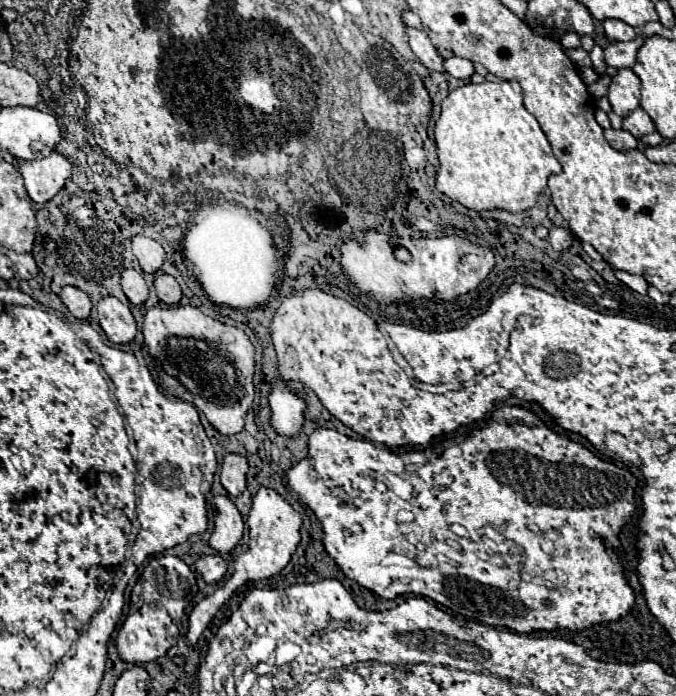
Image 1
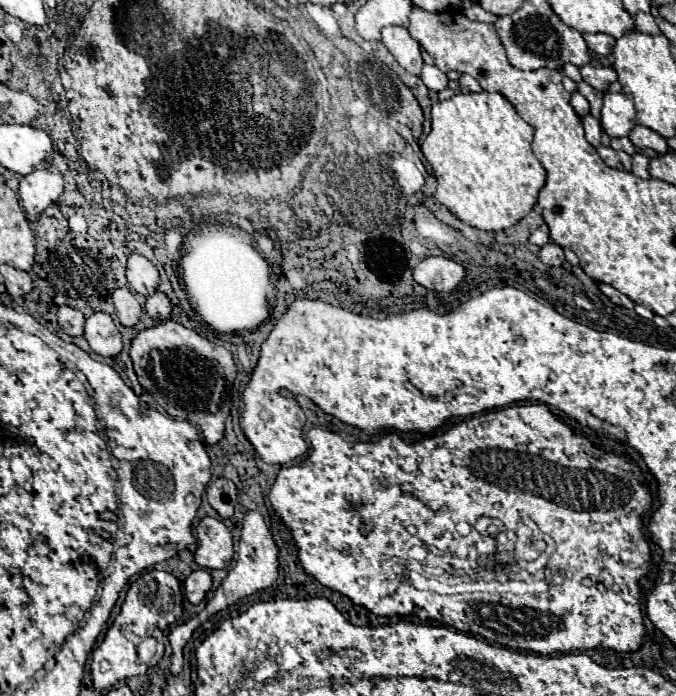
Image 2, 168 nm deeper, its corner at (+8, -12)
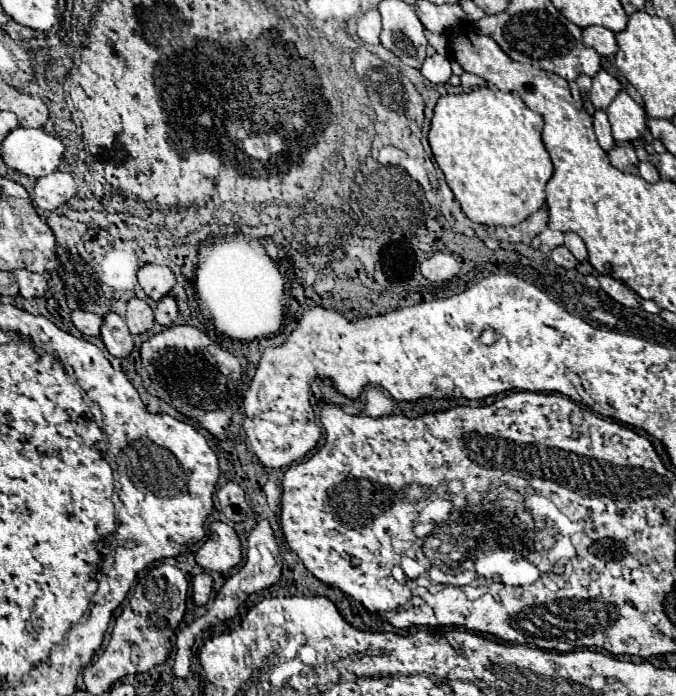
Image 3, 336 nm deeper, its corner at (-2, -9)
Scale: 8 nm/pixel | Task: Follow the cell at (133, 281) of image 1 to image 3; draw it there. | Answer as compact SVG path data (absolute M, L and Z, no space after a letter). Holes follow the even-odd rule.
M138 297L128 301L128 313L126 313L126 323L132 335L138 333L146 333L152 329L154 325L154 313L150 309L150 305Z

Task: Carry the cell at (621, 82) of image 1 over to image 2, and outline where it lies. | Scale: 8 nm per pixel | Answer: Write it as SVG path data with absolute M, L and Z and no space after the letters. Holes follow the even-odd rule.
M606 92L600 124L610 138L628 136L636 126L636 110L632 98L624 92Z

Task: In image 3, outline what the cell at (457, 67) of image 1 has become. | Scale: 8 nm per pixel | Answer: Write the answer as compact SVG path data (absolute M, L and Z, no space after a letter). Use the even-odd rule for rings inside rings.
M438 53L432 57L426 57L420 71L430 83L448 83L448 79L452 77L448 55L438 55Z

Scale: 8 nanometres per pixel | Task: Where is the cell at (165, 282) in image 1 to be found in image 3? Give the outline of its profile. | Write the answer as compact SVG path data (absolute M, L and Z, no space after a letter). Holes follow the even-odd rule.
M166 295L158 301L156 305L156 311L154 311L154 317L160 325L164 327L170 327L174 323L174 319L178 317L178 305L176 305L176 299L172 295Z

